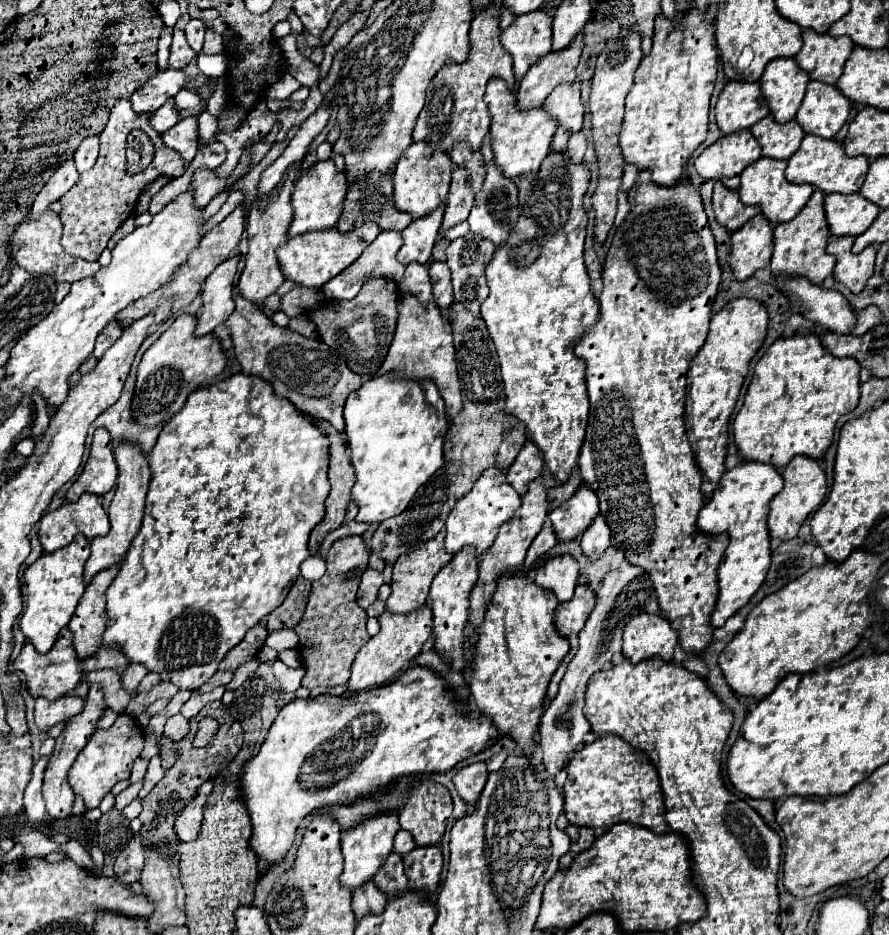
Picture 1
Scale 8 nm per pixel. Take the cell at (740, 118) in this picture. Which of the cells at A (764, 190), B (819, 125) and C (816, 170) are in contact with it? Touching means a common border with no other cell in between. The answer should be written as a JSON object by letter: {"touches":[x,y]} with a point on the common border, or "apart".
{"A":"apart","B":"apart","C":"apart"}

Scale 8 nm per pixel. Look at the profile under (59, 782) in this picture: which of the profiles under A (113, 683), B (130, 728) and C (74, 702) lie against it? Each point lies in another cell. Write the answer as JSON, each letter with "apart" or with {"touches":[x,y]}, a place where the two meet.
{"A":{"touches":[102,693]},"B":{"touches":[75,759]},"C":{"touches":[77,713]}}

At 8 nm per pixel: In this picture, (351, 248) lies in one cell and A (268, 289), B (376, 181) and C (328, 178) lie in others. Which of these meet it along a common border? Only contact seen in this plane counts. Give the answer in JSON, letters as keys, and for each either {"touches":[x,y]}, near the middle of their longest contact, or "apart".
{"A":{"touches":[277,260]},"B":{"touches":[357,226]},"C":{"touches":[311,231]}}

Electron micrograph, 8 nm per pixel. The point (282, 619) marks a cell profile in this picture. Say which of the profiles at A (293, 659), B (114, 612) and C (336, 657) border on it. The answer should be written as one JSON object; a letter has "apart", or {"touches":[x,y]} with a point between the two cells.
{"A":"apart","B":{"touches":[283,600]},"C":{"touches":[305,607]}}

